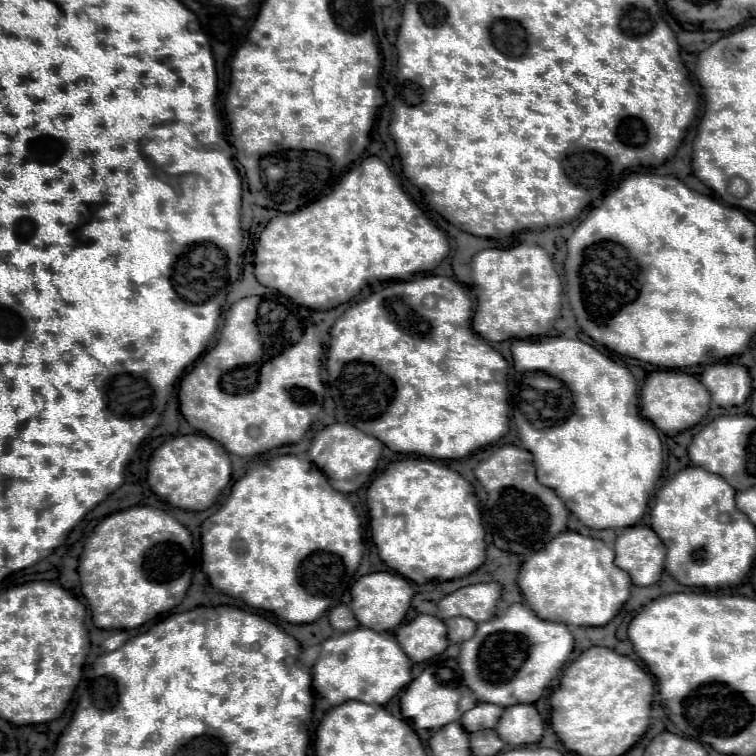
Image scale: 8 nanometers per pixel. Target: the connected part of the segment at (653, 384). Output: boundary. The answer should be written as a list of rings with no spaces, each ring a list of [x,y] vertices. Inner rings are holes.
[[[673,369],[649,372],[641,389],[641,413],[665,435],[677,435],[679,431],[697,425],[701,417],[709,411],[709,401],[709,391],[695,375]]]

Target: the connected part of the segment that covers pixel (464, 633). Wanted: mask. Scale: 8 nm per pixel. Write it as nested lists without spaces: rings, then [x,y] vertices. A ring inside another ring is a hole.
[[[453,617],[449,621],[445,621],[447,629],[449,629],[449,641],[451,643],[463,643],[467,641],[469,637],[473,637],[475,633],[475,623],[467,617]]]

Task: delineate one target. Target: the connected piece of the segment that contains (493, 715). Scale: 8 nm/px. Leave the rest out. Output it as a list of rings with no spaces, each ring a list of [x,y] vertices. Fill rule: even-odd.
[[[477,703],[461,717],[461,725],[471,733],[479,729],[493,729],[503,713],[503,707],[493,703]]]

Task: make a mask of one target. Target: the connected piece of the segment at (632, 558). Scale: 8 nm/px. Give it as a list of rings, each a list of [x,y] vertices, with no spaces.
[[[647,525],[623,529],[615,541],[617,567],[625,569],[635,585],[653,585],[661,579],[665,545]]]

